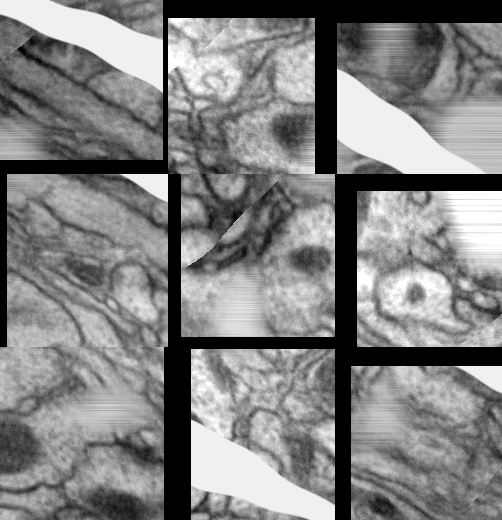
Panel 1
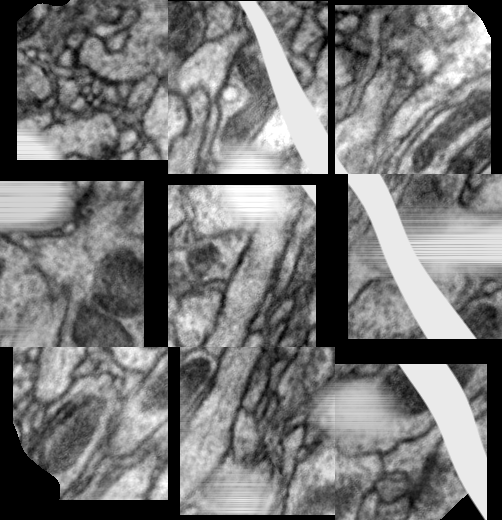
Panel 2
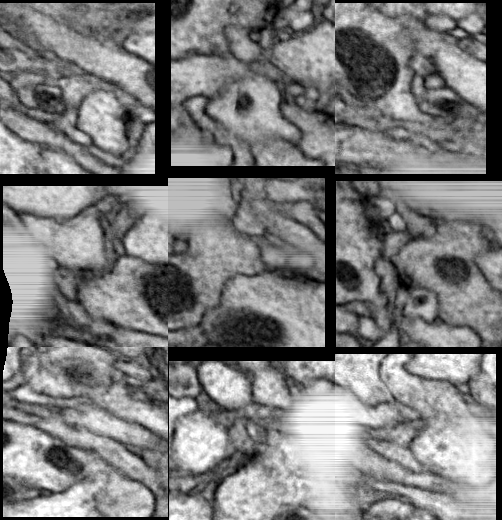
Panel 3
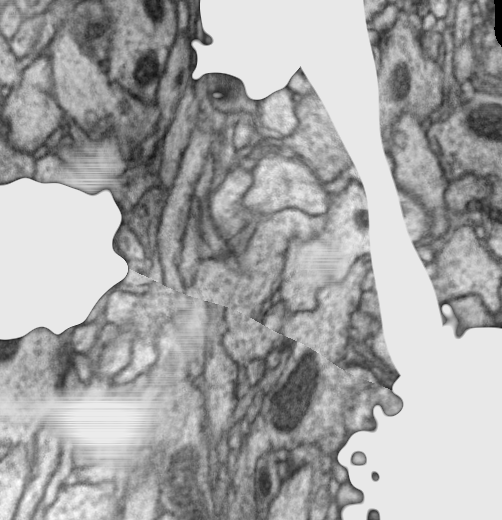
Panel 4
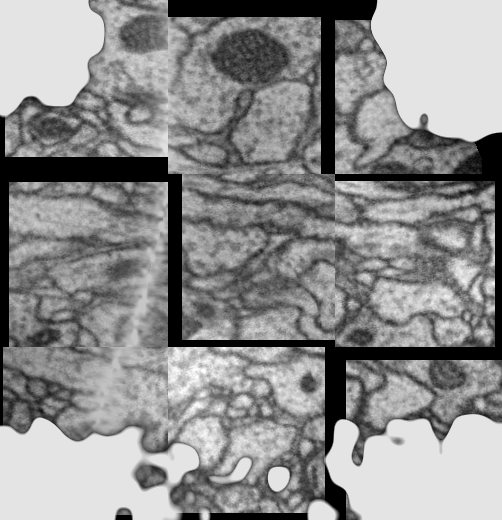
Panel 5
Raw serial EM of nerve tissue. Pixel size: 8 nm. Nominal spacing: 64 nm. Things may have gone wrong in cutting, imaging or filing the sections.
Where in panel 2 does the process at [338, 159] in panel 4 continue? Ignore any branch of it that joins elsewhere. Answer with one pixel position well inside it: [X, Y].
[255, 84]

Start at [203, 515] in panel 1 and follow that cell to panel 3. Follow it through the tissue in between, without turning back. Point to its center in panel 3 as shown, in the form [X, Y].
[360, 308]

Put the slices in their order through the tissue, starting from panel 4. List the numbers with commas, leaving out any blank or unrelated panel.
4, 3, 5, 1, 2

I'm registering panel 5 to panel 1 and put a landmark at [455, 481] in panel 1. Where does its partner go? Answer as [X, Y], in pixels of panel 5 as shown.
[361, 224]

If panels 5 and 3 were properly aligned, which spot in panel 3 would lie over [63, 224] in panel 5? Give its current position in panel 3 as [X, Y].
[69, 34]

